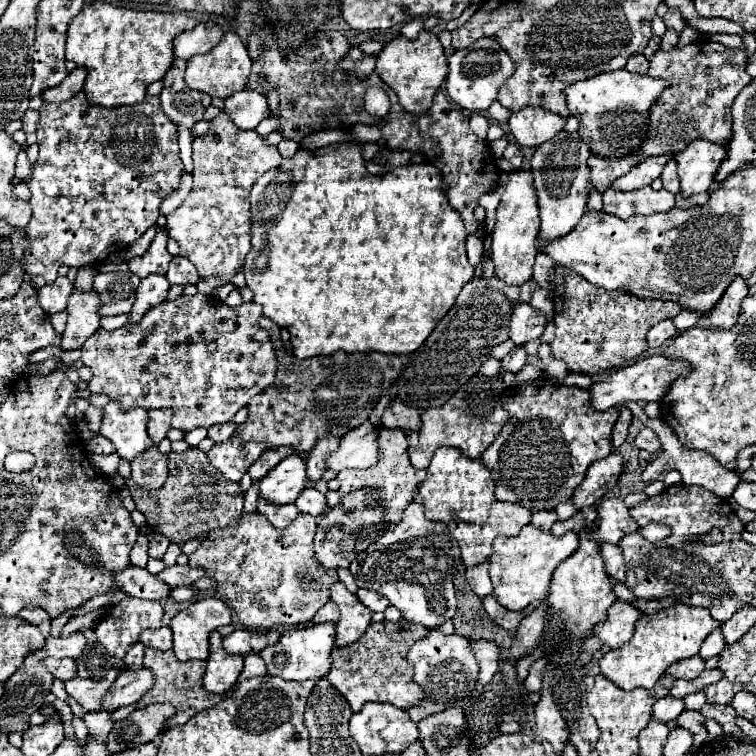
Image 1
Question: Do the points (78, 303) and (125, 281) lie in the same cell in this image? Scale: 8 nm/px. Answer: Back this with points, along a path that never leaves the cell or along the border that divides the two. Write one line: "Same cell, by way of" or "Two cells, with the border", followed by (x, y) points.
Two cells, with the border (93, 290), (100, 296), (99, 314), (102, 317)

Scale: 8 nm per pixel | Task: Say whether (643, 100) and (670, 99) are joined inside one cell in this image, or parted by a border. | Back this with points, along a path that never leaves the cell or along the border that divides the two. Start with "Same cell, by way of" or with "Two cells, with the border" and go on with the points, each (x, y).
Two cells, with the border (630, 153), (634, 152), (641, 145), (646, 136), (651, 106), (659, 99), (661, 92), (670, 86), (668, 80), (653, 78), (647, 75)

